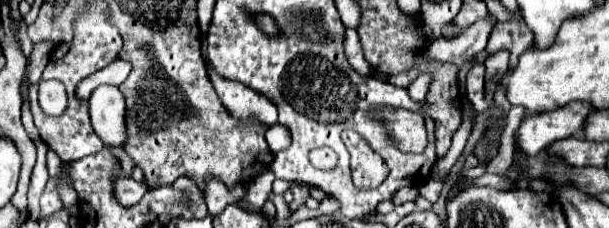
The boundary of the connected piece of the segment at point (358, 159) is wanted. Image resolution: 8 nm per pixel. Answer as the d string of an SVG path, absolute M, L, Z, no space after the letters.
M345 130L343 138L351 152L351 175L355 186L361 190L380 186L389 174L385 161L353 130Z

